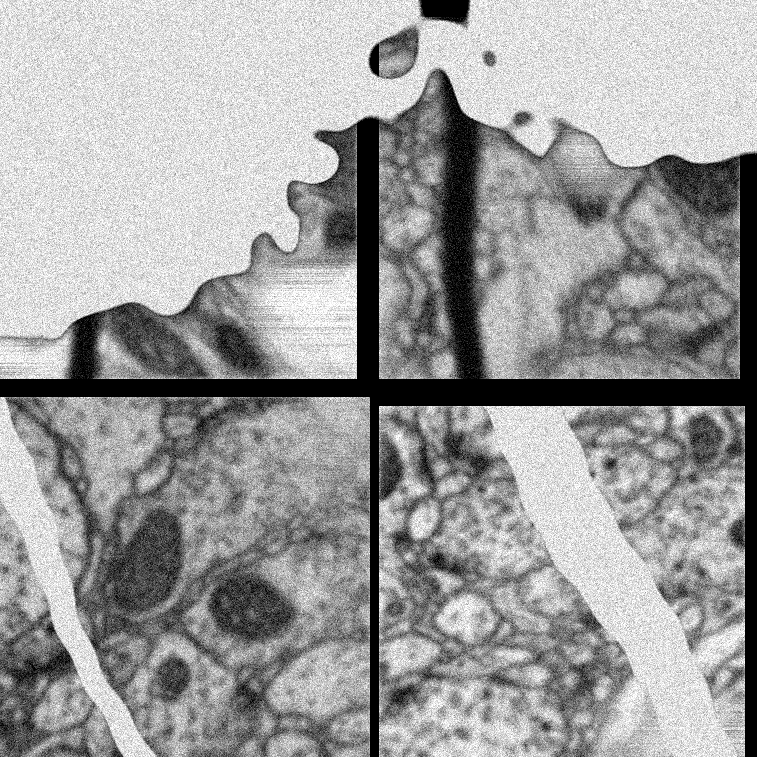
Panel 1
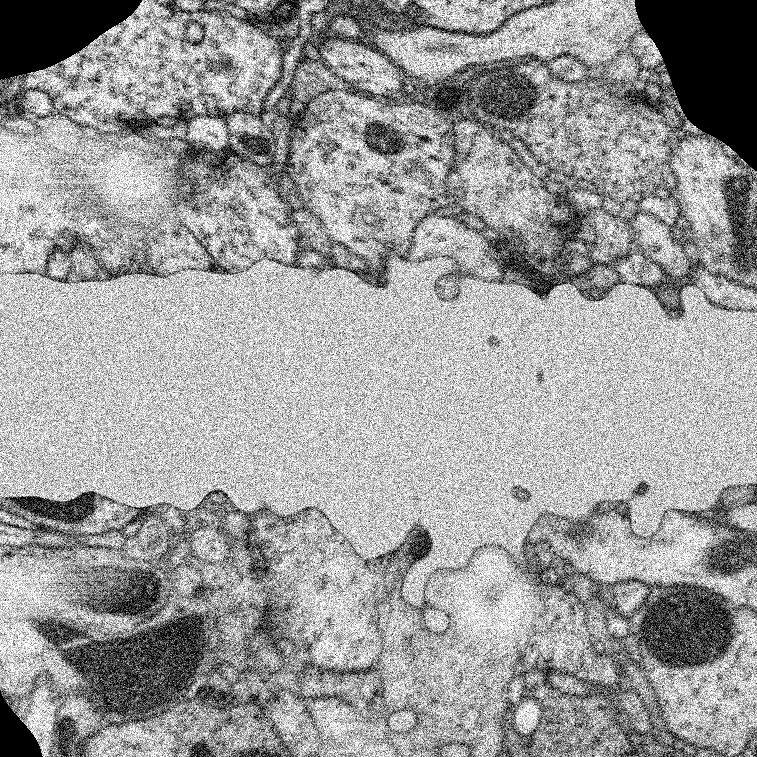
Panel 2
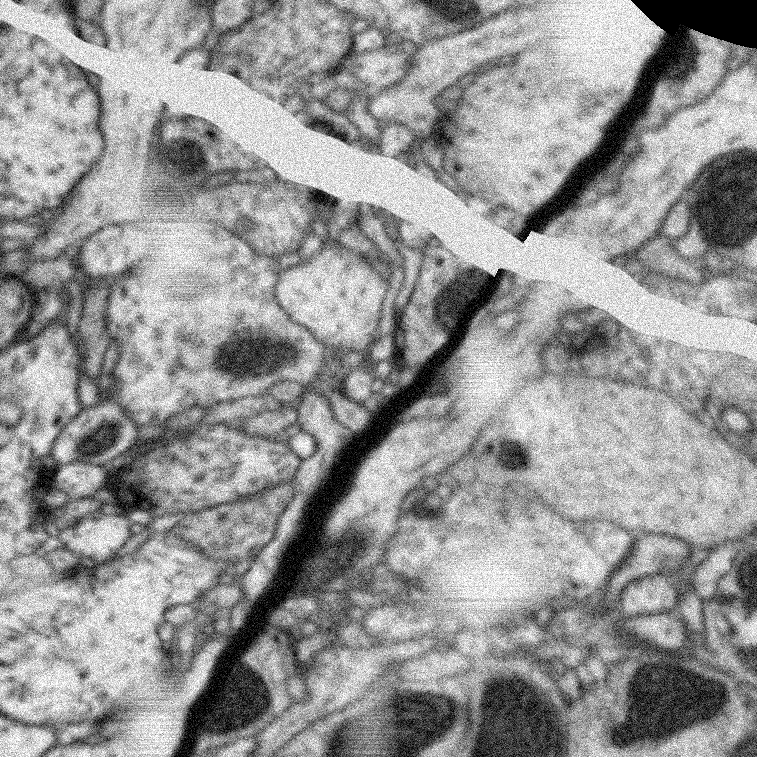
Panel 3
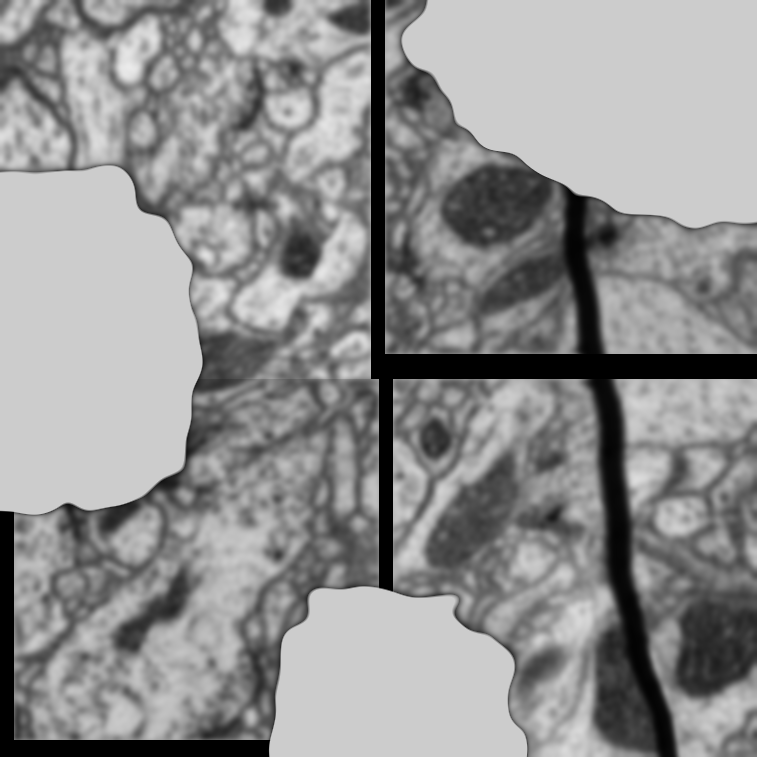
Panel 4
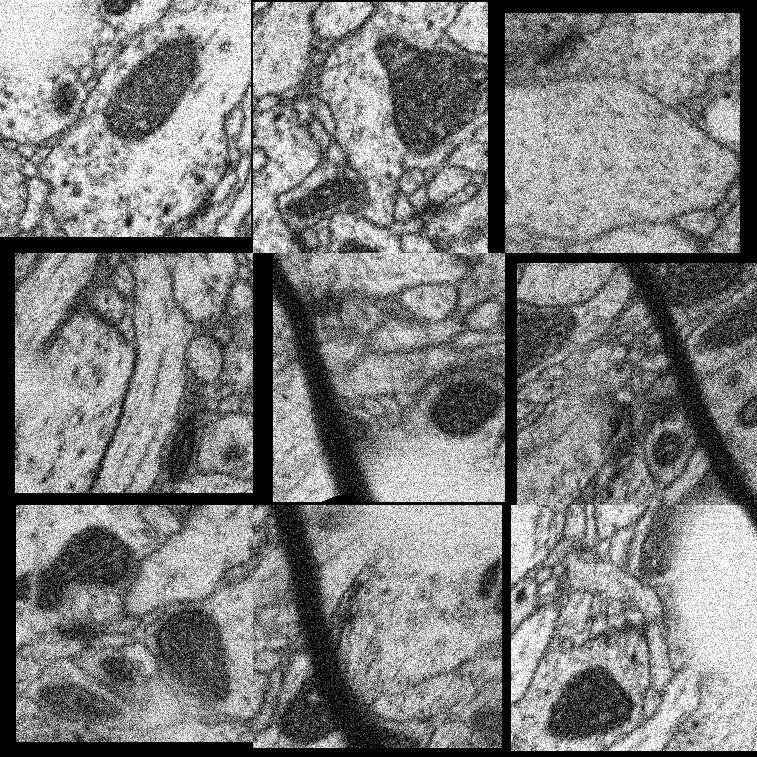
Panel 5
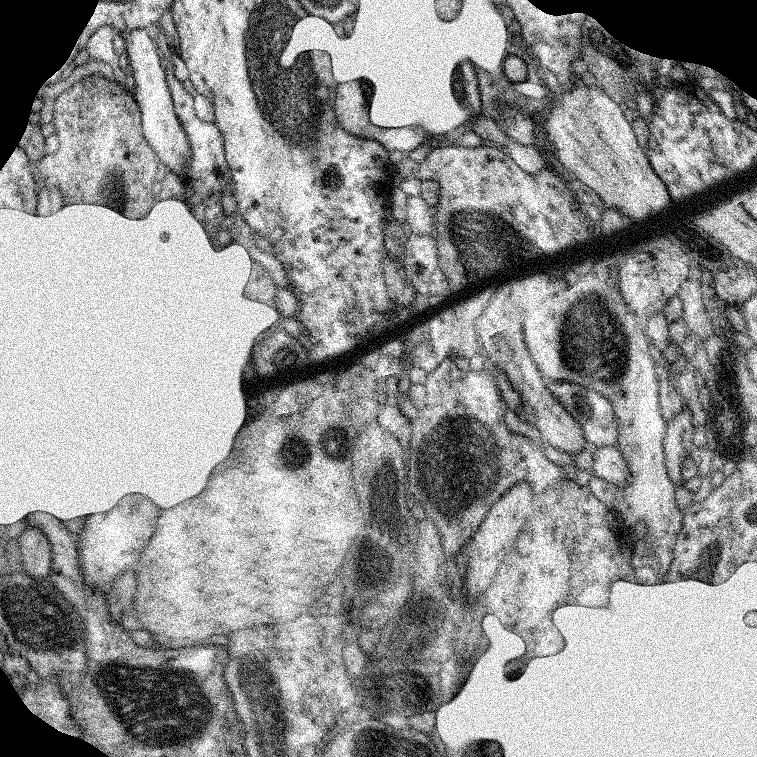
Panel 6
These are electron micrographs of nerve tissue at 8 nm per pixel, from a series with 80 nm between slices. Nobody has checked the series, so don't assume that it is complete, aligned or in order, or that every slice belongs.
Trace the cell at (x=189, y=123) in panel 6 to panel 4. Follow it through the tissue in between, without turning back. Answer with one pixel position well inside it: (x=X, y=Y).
(x=273, y=610)

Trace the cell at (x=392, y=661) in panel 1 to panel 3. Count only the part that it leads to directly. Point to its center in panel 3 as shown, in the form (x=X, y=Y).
(x=28, y=567)

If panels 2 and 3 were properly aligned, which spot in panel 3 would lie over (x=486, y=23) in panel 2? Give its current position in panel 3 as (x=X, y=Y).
(x=92, y=139)

